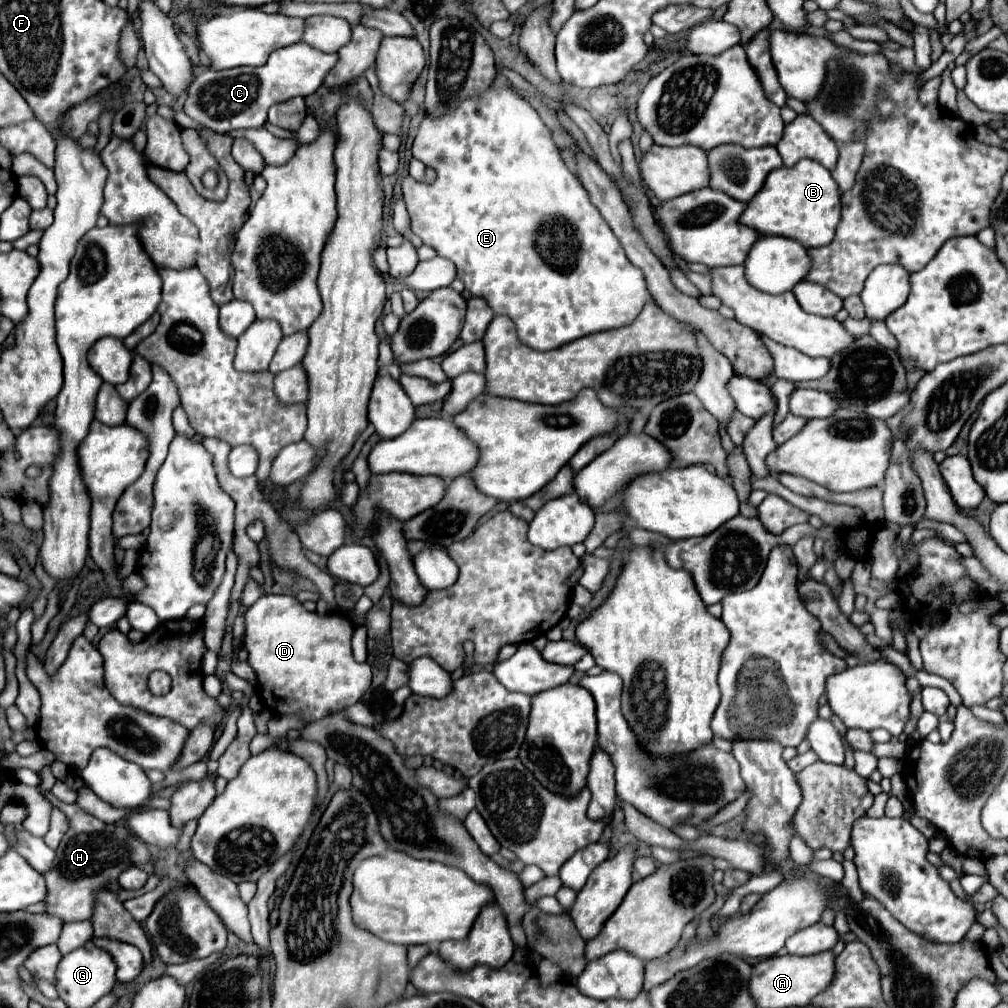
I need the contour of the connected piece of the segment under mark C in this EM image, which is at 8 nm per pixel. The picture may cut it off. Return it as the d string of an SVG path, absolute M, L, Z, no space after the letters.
M297 42L295 46L285 46L283 50L275 50L265 66L239 66L235 70L201 70L201 74L193 80L193 84L187 90L185 100L185 114L197 120L201 126L213 130L213 132L231 132L239 128L259 128L267 122L267 110L273 104L285 102L295 96L309 96L319 90L323 84L323 78L327 72L337 64L339 54L323 54L321 50L315 50L307 46L305 42Z

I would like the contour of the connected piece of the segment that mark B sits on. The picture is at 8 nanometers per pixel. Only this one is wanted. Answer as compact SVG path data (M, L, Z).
M815 160L797 162L791 168L773 170L759 194L741 214L741 224L755 228L759 234L775 234L799 240L807 248L827 246L835 238L835 228L841 220L841 194L831 172Z

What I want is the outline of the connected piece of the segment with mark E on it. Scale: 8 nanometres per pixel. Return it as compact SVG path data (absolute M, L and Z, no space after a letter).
M489 86L483 94L469 98L467 102L461 102L455 110L449 110L441 118L431 118L427 114L421 122L421 128L417 132L417 138L415 138L411 150L413 150L413 158L421 160L425 166L435 168L435 172L437 172L437 180L433 184L421 184L421 182L401 184L407 212L411 216L411 230L419 238L423 238L423 244L431 246L437 252L437 256L447 258L457 266L457 278L461 278L465 282L465 288L473 296L487 298L487 304L493 308L495 314L509 316L515 322L517 336L525 346L535 348L535 350L551 350L551 348L559 348L567 342L573 342L581 336L589 336L589 334L603 332L603 330L623 328L637 318L637 314L643 310L645 304L655 304L651 294L647 294L647 282L643 278L643 272L627 260L625 250L621 248L619 240L615 238L615 234L611 232L611 228L607 226L607 222L603 220L599 210L591 204L587 190L581 186L581 182L575 178L575 174L569 172L569 168L563 164L561 150L555 146L551 132L541 122L539 114L515 92L511 92L507 88Z

